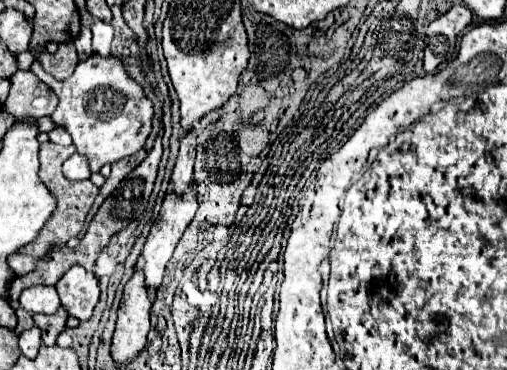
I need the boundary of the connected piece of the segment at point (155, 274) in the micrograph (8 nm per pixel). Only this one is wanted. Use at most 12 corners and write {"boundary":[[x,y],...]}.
{"boundary":[[194,184],[178,202],[164,198],[142,250],[148,290],[196,214]]}

